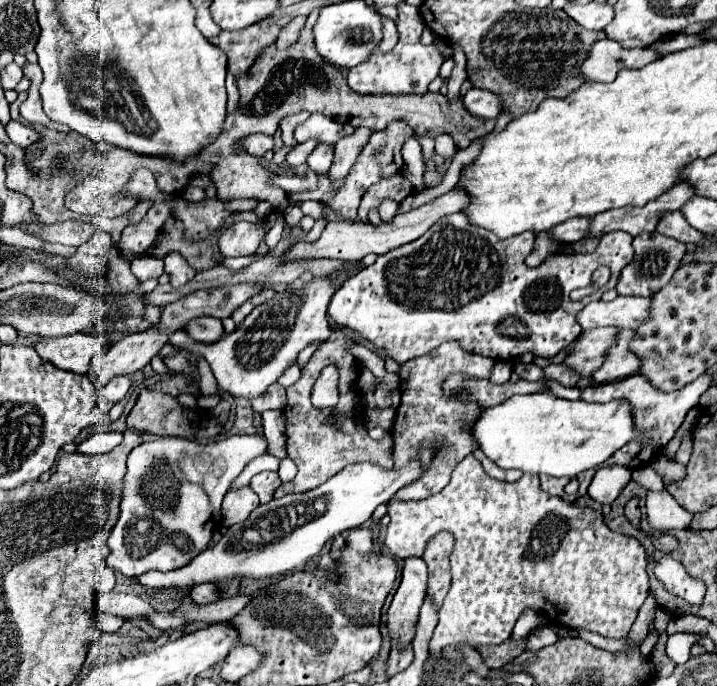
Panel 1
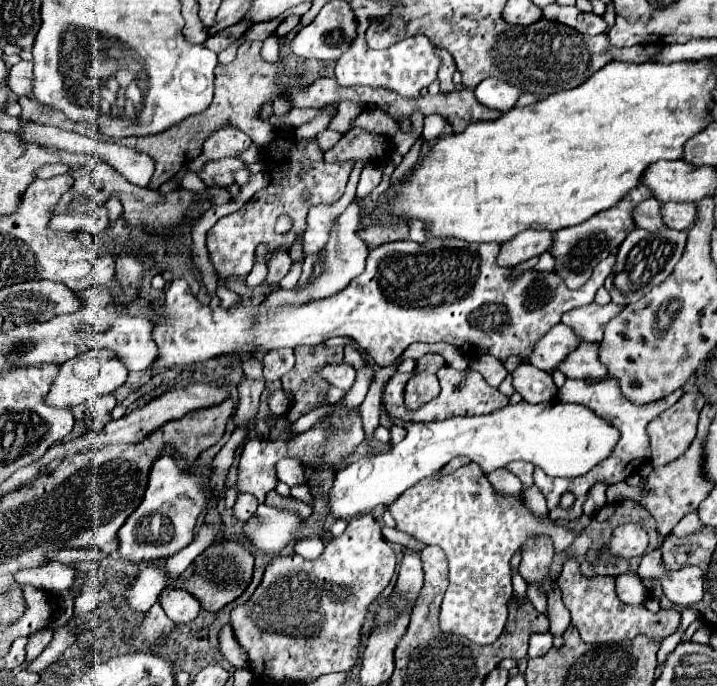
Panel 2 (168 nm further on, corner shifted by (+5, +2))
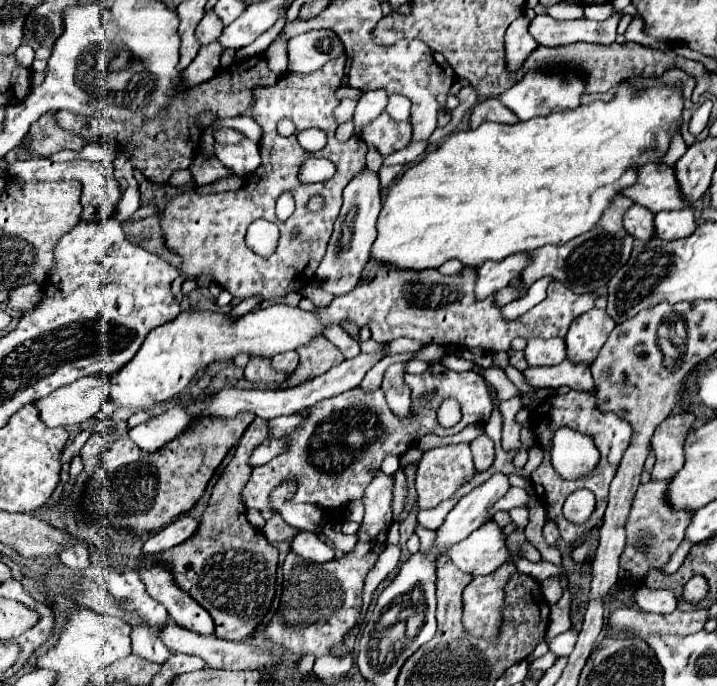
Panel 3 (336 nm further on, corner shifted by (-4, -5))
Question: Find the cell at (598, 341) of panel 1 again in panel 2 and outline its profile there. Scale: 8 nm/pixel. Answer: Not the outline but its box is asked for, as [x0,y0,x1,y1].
[529,324,579,372]

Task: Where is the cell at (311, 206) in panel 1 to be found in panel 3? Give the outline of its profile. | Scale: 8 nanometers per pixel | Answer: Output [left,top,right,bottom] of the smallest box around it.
[384,141,426,165]

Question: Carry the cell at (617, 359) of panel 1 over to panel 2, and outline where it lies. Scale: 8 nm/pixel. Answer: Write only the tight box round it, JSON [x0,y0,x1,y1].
[555,344,607,380]

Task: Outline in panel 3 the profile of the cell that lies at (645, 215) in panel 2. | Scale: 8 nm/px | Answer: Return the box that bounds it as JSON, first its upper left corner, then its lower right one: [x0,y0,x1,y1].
[624,205,654,241]

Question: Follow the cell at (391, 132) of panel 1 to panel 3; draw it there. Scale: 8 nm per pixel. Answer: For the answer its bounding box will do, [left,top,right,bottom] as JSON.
[362,113,410,157]

